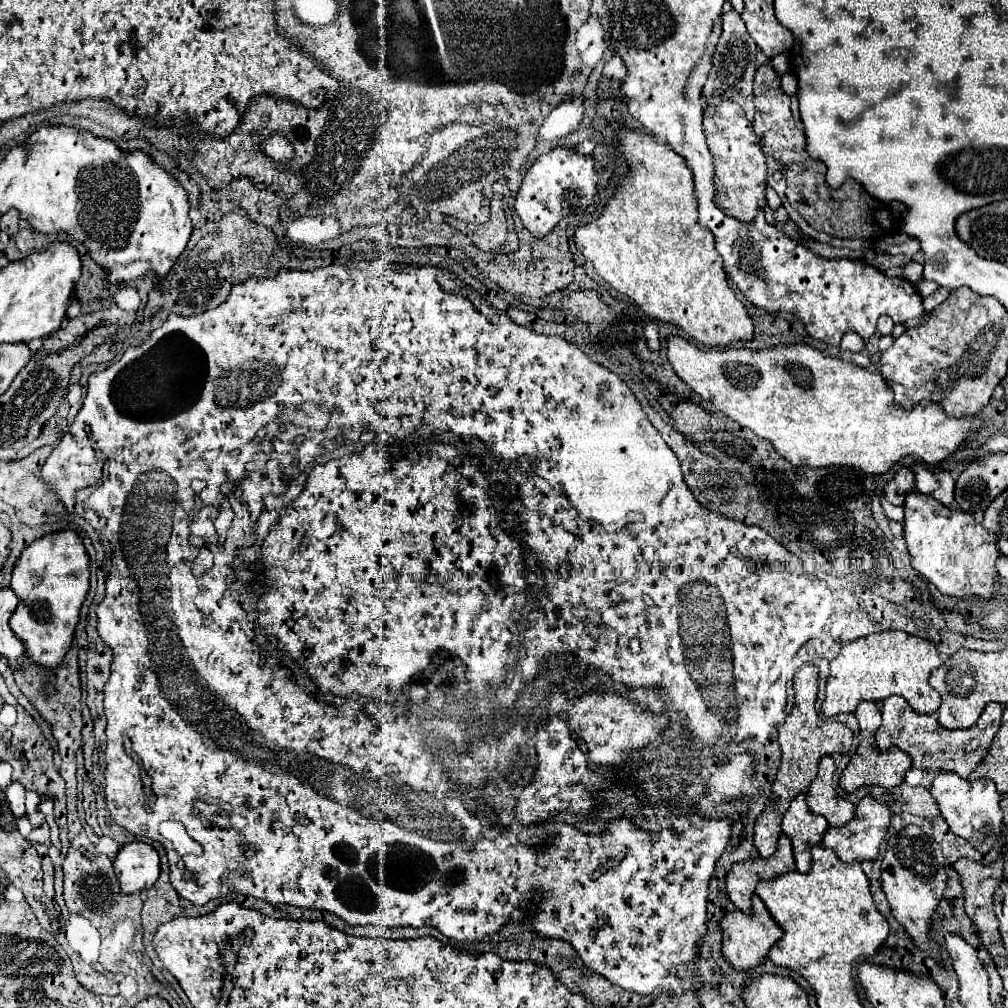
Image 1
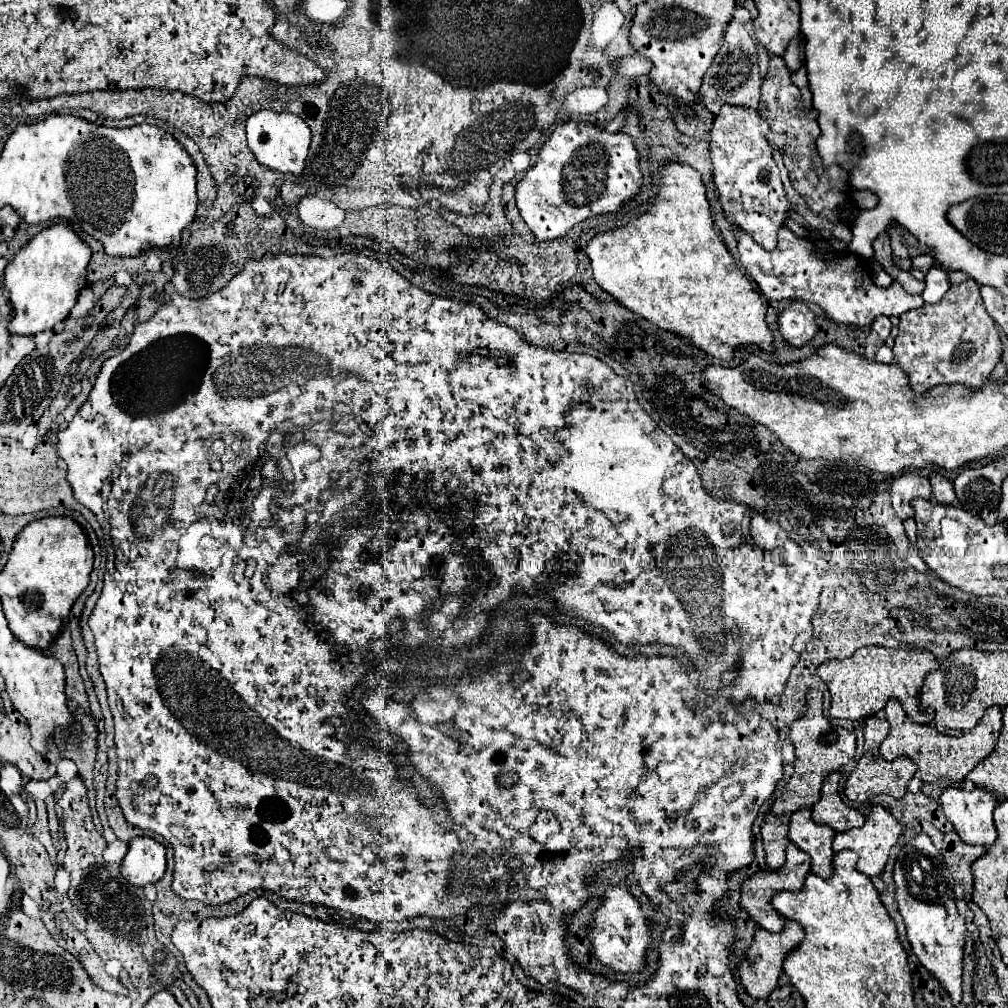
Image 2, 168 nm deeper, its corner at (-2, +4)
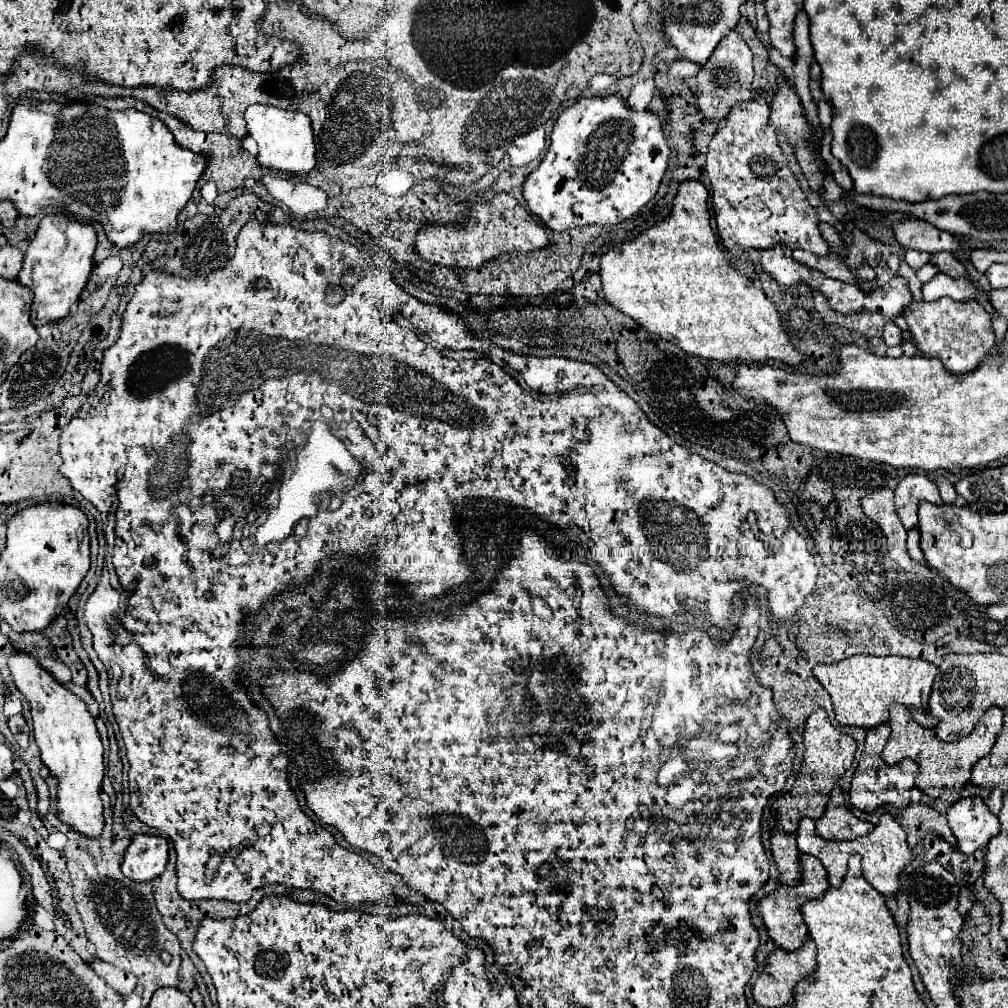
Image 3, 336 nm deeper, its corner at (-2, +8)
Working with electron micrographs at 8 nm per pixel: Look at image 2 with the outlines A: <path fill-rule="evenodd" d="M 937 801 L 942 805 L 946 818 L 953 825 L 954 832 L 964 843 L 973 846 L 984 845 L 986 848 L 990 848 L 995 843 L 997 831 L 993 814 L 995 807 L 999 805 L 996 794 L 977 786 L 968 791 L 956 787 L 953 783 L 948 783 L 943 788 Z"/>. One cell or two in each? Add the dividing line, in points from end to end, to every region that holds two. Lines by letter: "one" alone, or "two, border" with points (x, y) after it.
A: one

